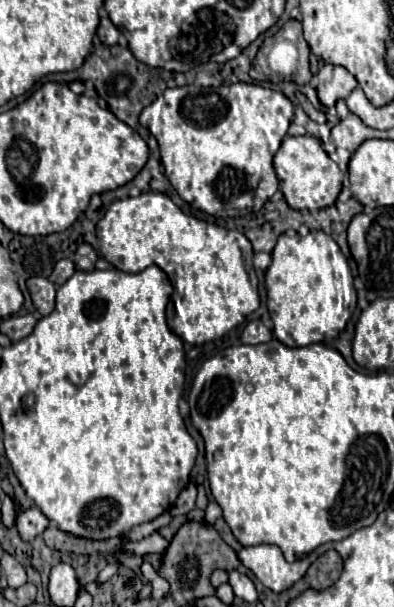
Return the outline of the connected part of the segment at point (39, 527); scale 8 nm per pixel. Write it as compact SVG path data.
M31 506L17 516L17 530L23 540L33 540L35 536L43 534L47 526L49 518L37 506Z

